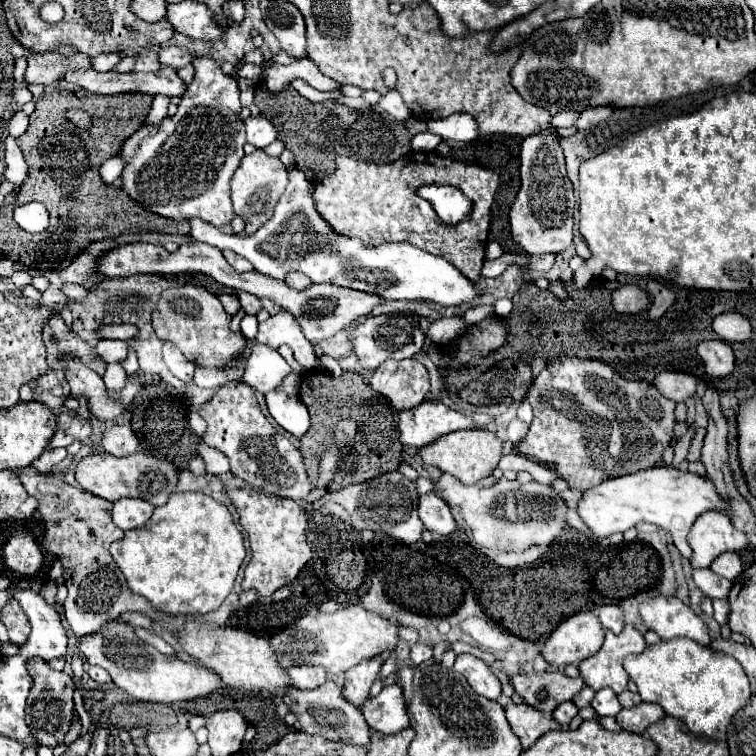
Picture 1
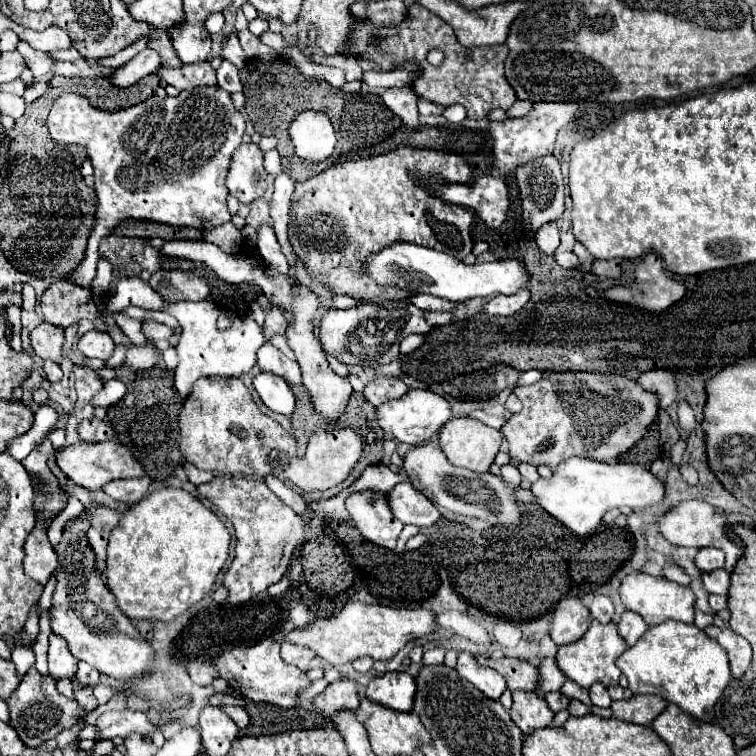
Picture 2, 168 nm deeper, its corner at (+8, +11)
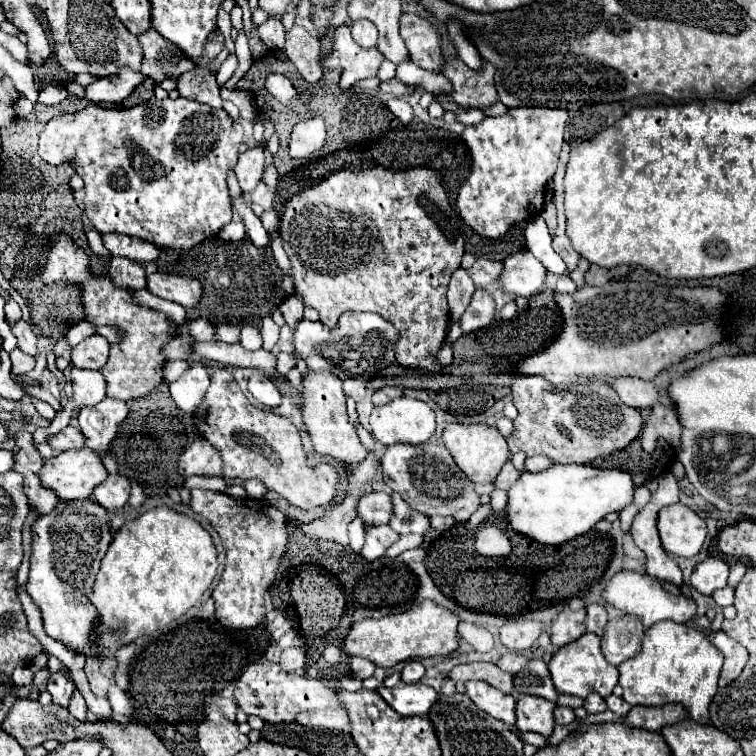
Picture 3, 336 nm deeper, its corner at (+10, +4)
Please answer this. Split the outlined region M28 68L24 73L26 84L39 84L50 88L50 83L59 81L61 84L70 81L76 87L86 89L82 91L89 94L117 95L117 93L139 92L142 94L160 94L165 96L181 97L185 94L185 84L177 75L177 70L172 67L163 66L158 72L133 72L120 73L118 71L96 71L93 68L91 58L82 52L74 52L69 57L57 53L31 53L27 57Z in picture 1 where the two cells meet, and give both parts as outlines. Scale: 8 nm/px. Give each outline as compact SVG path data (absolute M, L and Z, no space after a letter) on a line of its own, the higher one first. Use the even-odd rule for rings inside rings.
M74 52L69 57L57 53L31 53L27 57L28 68L24 73L26 84L39 84L50 88L50 83L64 83L67 72L89 71L93 69L91 58L82 52Z
M163 66L158 72L133 72L120 73L118 71L96 71L90 69L89 71L73 71L67 72L63 76L64 83L70 81L76 87L86 89L82 91L89 94L104 94L104 95L117 95L117 93L139 92L142 94L153 95L160 94L165 96L181 97L185 94L185 84L180 80L177 75L177 70L172 67Z

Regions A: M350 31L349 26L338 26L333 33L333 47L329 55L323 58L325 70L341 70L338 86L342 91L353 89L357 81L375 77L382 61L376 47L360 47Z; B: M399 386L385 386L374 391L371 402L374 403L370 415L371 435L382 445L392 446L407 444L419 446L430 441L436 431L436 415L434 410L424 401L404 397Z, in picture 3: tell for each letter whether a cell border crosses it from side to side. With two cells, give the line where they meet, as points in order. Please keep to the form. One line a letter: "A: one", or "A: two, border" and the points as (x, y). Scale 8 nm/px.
A: one
B: two, border (402, 396), (400, 395), (385, 404), (375, 406)

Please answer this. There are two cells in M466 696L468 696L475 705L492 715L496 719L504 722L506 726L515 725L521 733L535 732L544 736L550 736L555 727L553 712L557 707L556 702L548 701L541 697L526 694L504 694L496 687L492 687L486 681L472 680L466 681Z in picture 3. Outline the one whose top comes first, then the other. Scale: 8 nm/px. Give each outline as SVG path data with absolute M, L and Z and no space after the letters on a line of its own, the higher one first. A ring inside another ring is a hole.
M472 680L466 681L466 696L475 705L492 715L496 719L504 722L506 726L512 726L516 721L516 695L504 694L496 687L492 687L486 681Z
M516 694L515 727L521 733L535 732L550 736L555 727L553 712L556 702L541 697Z

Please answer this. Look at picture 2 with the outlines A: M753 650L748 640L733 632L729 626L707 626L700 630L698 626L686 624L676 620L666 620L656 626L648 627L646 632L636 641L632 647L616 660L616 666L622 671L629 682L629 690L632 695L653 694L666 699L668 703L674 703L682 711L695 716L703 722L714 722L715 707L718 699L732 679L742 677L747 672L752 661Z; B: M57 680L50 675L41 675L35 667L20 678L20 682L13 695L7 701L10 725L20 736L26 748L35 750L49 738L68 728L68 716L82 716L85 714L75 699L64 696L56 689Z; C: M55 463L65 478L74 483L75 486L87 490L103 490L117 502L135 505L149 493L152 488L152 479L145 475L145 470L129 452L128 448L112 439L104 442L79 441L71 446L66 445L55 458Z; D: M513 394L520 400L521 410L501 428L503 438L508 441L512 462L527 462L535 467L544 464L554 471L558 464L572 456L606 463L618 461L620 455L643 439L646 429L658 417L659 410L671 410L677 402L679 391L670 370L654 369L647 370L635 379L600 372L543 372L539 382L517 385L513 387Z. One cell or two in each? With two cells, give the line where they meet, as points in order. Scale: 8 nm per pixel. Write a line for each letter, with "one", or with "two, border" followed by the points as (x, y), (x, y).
A: two, border (702, 631), (725, 651), (732, 678)
B: one
C: two, border (144, 475), (112, 479), (102, 488)
D: two, border (635, 379), (641, 387), (655, 394), (659, 409)

